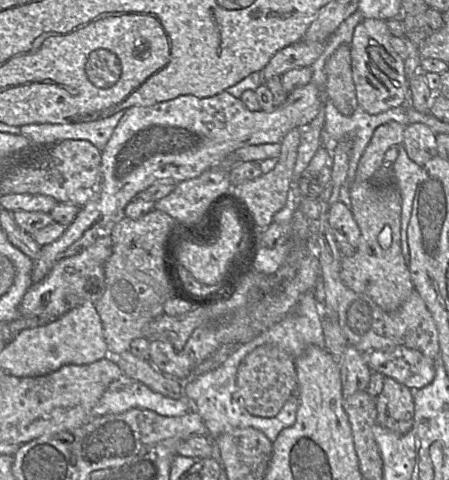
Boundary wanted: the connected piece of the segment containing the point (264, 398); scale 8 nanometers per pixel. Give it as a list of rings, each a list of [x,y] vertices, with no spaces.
[[[266,344],[255,348],[240,363],[233,398],[251,415],[272,418],[297,391],[295,359],[276,346]]]

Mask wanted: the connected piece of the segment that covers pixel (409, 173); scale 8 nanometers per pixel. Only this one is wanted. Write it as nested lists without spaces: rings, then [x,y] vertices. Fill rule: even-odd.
[[[399,146],[399,154],[392,164],[396,183],[401,197],[400,244],[402,255],[408,265],[410,259],[407,230],[413,209],[413,200],[417,184],[423,175],[423,167],[412,161],[404,148]]]

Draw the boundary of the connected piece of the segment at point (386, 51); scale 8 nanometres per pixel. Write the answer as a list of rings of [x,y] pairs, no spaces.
[[[367,18],[354,29],[351,48],[351,67],[358,105],[368,114],[376,115],[405,105],[409,100],[409,80],[404,59],[391,45],[386,20]]]

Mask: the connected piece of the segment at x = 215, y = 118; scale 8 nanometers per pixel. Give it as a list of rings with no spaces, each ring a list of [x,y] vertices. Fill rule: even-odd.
[[[312,82],[308,84],[298,87],[290,92],[287,96],[287,100],[279,107],[276,107],[272,112],[265,111],[250,111],[245,105],[242,103],[240,98],[235,98],[231,94],[229,94],[226,90],[223,92],[205,98],[199,98],[194,95],[181,95],[175,99],[160,102],[154,104],[152,106],[134,106],[125,110],[124,115],[121,120],[117,124],[114,129],[109,141],[105,145],[104,149],[101,151],[101,174],[102,181],[100,185],[100,189],[98,193],[84,206],[80,207],[80,210],[74,219],[74,221],[66,227],[65,232],[62,236],[54,241],[51,244],[41,246],[41,250],[36,259],[33,260],[33,266],[31,271],[31,280],[33,284],[37,284],[41,282],[48,273],[52,270],[52,268],[62,259],[74,256],[82,252],[85,248],[93,244],[97,239],[103,237],[104,235],[110,235],[112,228],[125,216],[125,208],[135,197],[139,195],[142,191],[146,190],[152,184],[156,182],[164,182],[164,183],[179,183],[185,180],[189,180],[192,178],[196,178],[200,176],[205,171],[210,168],[216,168],[220,165],[222,160],[224,160],[228,155],[236,151],[237,149],[250,146],[250,145],[260,145],[266,143],[280,143],[284,136],[290,132],[292,129],[297,127],[305,127],[307,126],[319,113],[321,108],[321,92],[316,87],[316,85]]]

